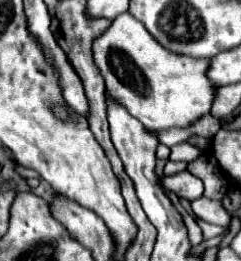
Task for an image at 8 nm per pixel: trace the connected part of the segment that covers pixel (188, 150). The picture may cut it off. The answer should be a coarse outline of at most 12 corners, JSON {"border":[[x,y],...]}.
{"border":[[189,142],[171,148],[171,160],[193,162],[203,154]]}

